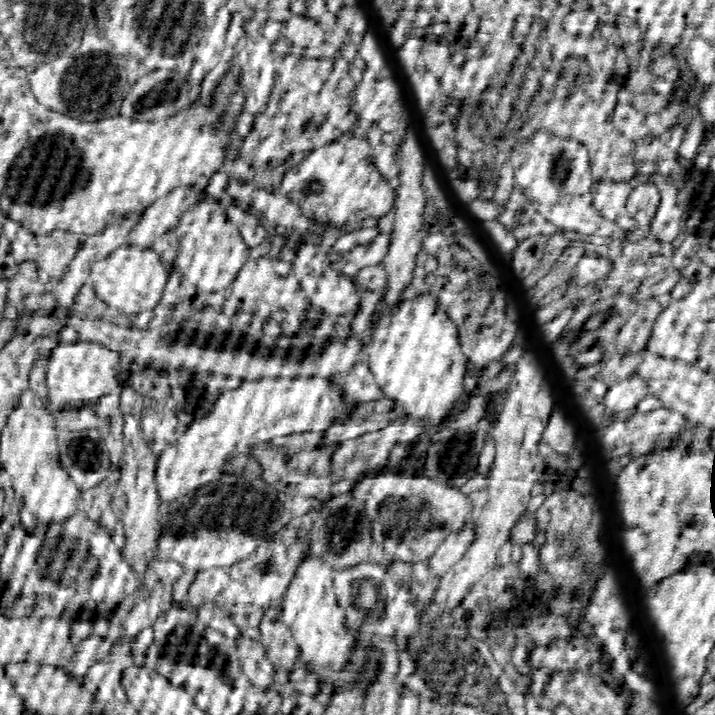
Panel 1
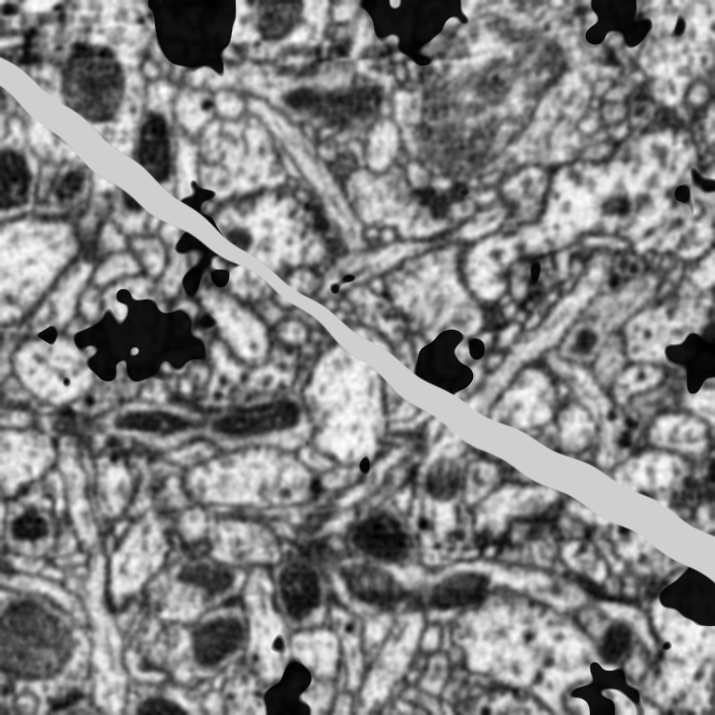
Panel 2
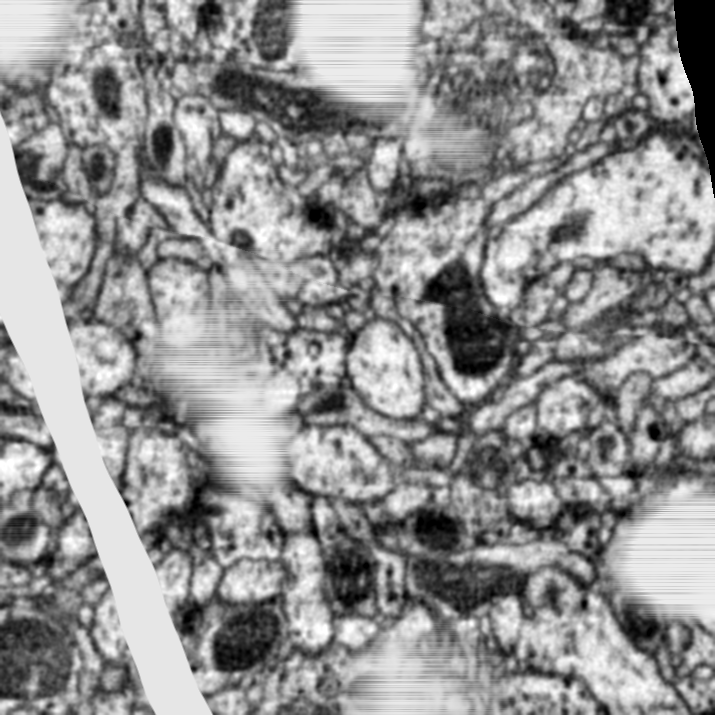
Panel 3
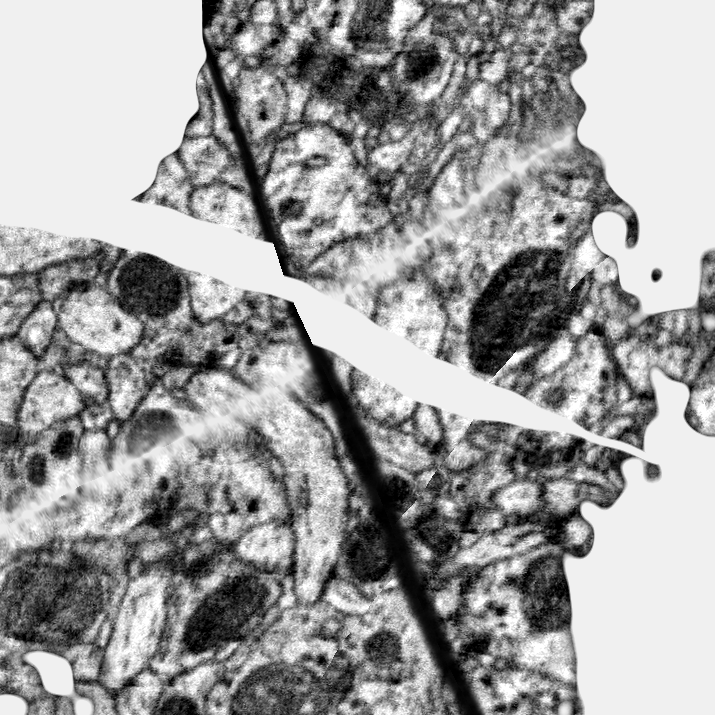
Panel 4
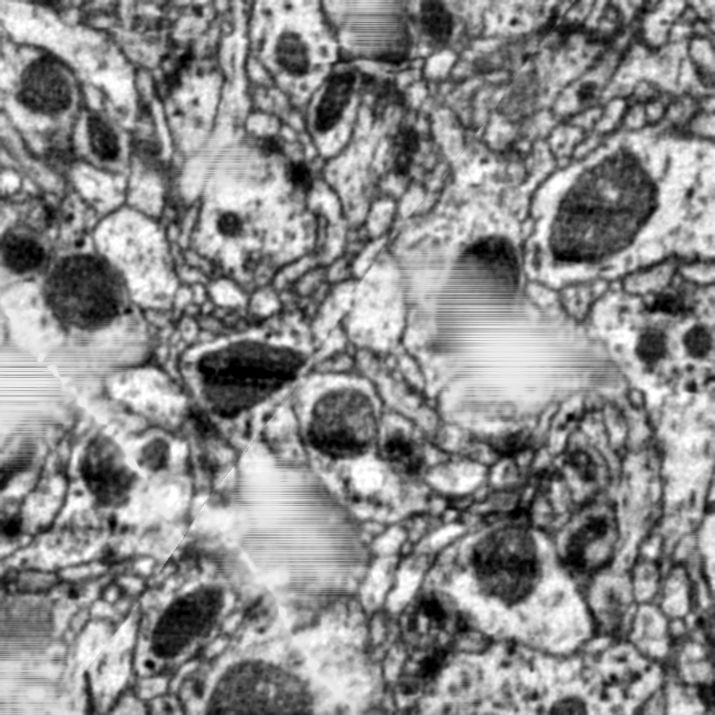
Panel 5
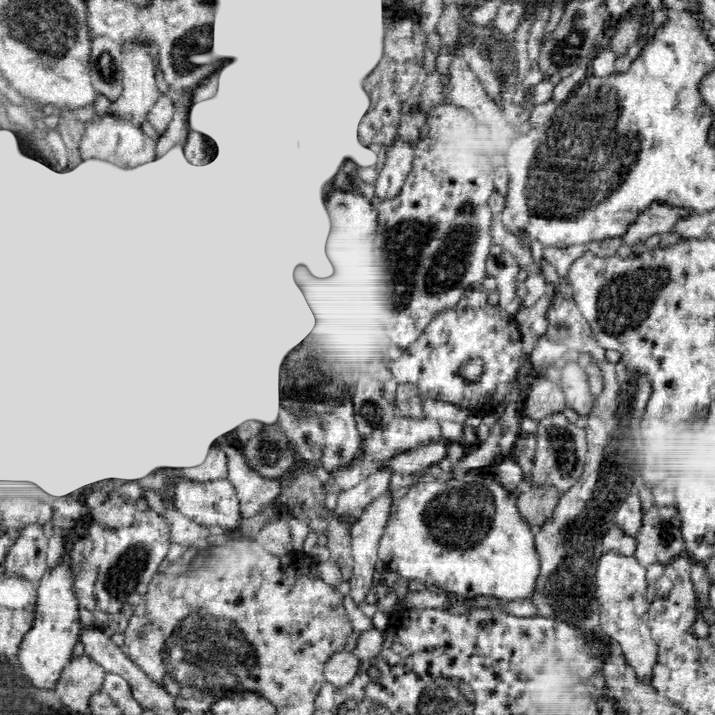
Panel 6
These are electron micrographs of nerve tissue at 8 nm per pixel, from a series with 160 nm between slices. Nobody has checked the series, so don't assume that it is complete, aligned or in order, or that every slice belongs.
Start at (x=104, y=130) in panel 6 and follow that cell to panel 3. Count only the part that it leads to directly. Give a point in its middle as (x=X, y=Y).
(x=180, y=292)

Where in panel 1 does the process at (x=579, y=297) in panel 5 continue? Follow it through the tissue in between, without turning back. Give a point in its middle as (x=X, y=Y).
(x=530, y=252)

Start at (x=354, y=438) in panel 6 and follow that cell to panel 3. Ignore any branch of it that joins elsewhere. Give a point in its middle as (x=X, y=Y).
(x=338, y=462)

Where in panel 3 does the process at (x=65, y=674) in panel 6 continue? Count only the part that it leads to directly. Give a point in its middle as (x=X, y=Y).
(x=112, y=709)

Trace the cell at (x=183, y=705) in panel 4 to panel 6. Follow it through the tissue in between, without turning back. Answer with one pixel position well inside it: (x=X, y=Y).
(x=120, y=689)

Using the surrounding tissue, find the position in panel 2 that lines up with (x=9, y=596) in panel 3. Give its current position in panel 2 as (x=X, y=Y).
(x=9, y=581)

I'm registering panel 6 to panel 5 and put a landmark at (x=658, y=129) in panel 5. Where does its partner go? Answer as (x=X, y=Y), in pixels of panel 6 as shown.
(x=632, y=88)

